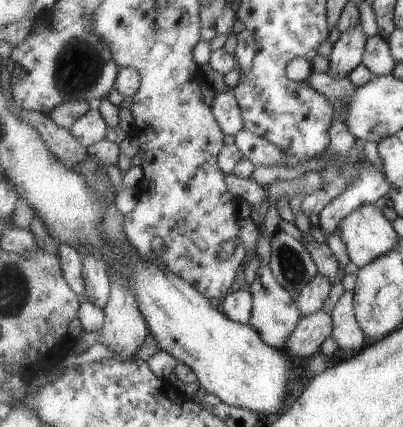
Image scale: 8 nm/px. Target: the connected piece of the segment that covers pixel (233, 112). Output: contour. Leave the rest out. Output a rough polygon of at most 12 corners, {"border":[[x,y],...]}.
{"border":[[234,89],[217,92],[212,111],[226,135],[245,129]]}

